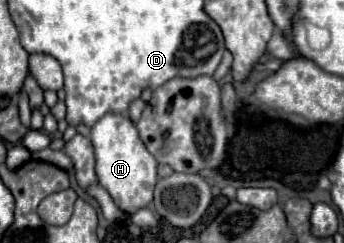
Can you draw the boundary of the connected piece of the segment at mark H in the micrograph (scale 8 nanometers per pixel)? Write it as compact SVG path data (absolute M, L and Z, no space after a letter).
M107 113L91 127L91 143L95 147L95 173L97 181L113 197L115 205L133 215L143 207L149 207L153 201L153 189L157 183L157 161L145 149L137 127L125 115Z

